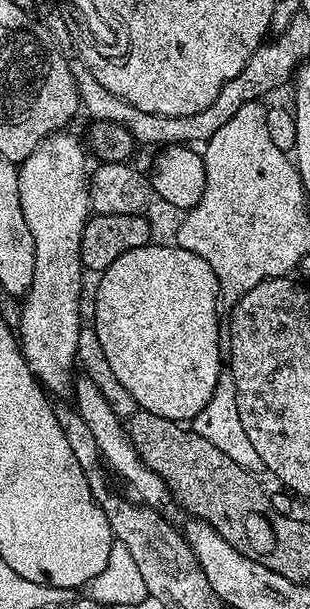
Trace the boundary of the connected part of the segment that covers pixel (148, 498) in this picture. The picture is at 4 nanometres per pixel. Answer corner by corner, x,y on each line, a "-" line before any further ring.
86,377
78,378
71,395
72,398
77,398
75,406
79,417
83,417
83,421
87,421
87,426
91,428
101,459
111,472
112,478
123,488
125,498
141,504
142,507
160,508
162,506
160,503
170,498
169,488
139,457
135,445
129,440
129,433
122,416
117,415
115,409
111,409
111,405
107,405
107,399
103,397
103,393
99,393
95,381

